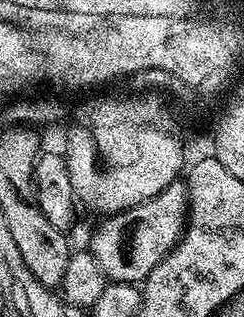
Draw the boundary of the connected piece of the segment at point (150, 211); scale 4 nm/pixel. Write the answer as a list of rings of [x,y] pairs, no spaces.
[[[179,179],[171,181],[169,187],[162,189],[153,199],[135,205],[124,213],[110,214],[102,221],[104,222],[101,227],[92,235],[91,246],[89,246],[89,252],[97,261],[97,267],[101,269],[108,282],[120,281],[130,285],[142,283],[149,275],[149,271],[153,271],[153,267],[157,267],[157,263],[161,263],[161,259],[165,259],[165,255],[169,255],[169,251],[183,236],[183,230],[187,223],[186,184]]]

